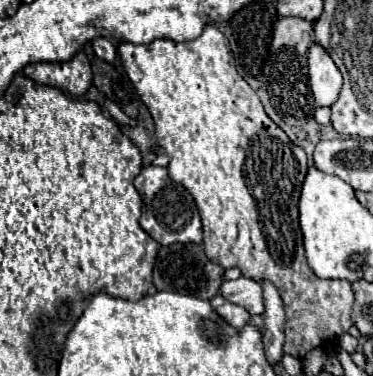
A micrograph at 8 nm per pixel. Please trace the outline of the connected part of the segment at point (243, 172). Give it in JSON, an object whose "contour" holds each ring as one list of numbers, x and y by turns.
{"contour":[[206,23,202,35,188,43,160,39,148,45,134,45,122,41,118,43,118,57,154,119,158,143,170,157,170,177,186,187,196,201,204,227,206,257,224,269,238,267,242,275,254,281,268,279,276,285,286,309,284,353,304,357,322,341,346,333,352,327,350,311,354,305,350,281,324,281,316,277,304,255,298,201,308,171,308,157,264,113,256,91,238,75,228,41,218,27]]}

